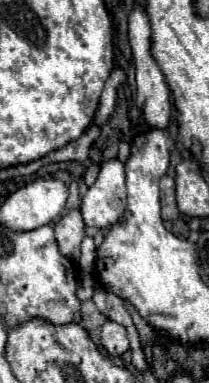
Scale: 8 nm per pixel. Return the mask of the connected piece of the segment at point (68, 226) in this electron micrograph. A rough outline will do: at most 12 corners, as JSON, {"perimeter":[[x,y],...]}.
{"perimeter":[[70,210],[54,226],[60,252],[74,262],[86,224]]}

